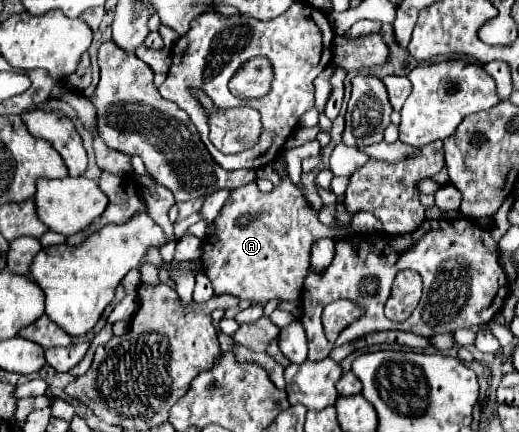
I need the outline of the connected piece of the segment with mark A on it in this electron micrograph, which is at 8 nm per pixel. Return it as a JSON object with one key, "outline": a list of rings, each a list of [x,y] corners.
{"outline":[[[282,178],[282,184],[268,194],[262,194],[252,182],[232,190],[214,220],[214,232],[202,240],[200,260],[216,294],[230,294],[254,304],[266,304],[272,298],[291,302],[302,292],[310,248],[320,238],[344,240],[352,234],[322,224],[318,212],[290,178]]]}

